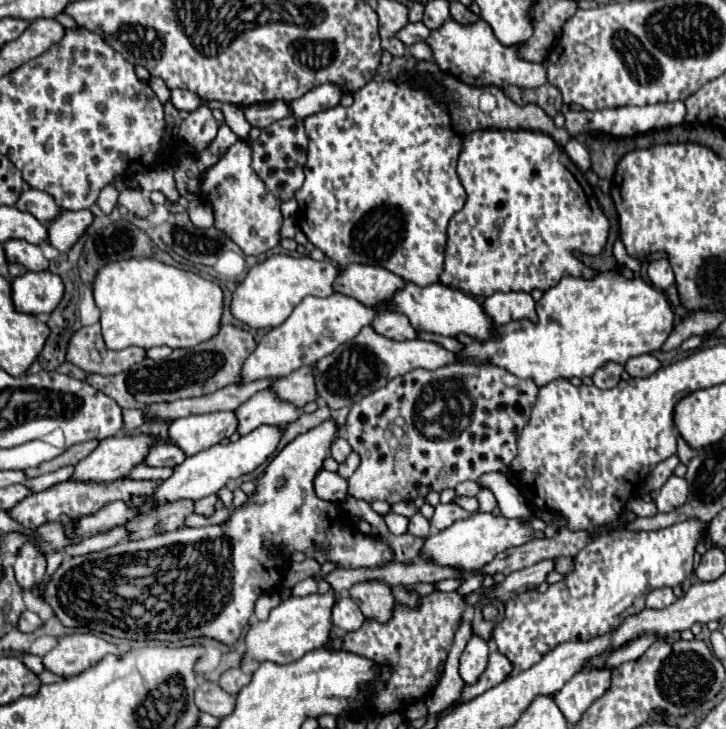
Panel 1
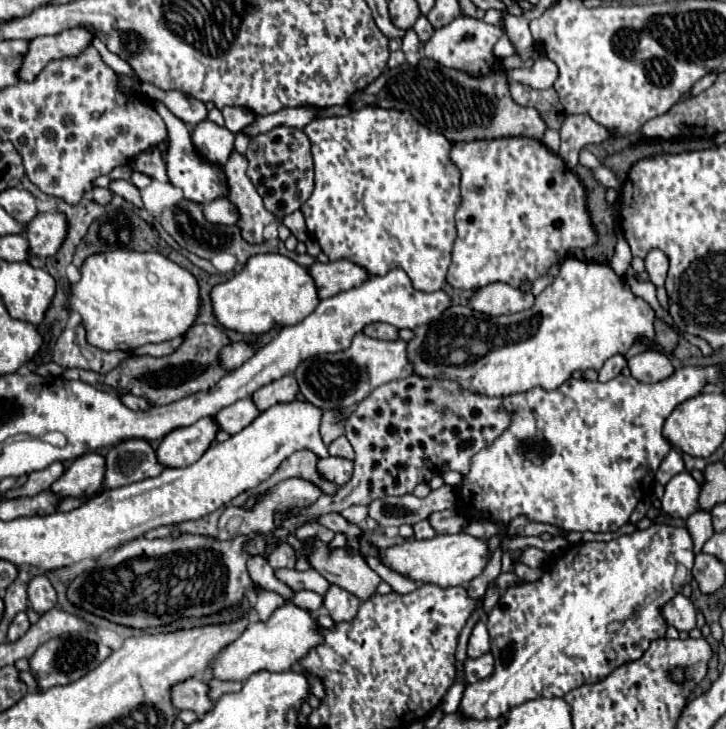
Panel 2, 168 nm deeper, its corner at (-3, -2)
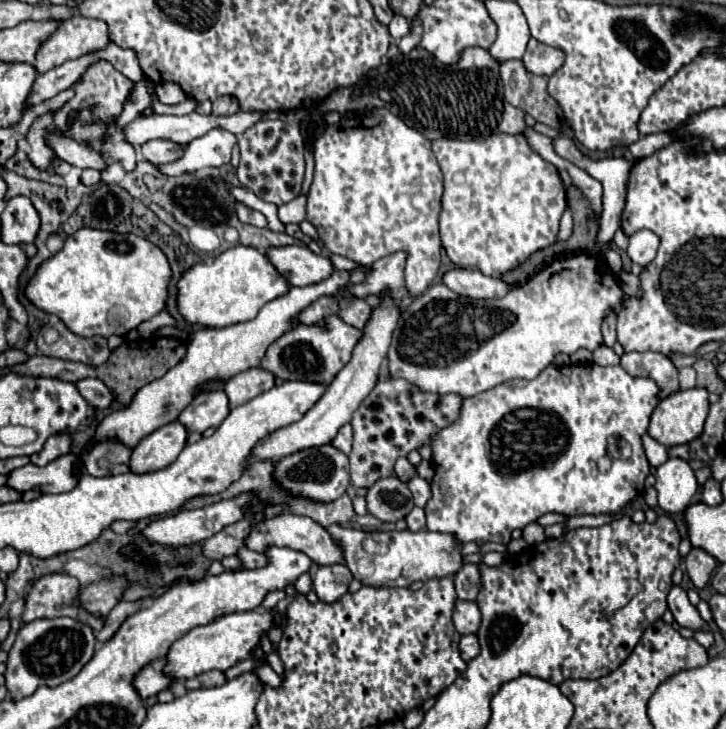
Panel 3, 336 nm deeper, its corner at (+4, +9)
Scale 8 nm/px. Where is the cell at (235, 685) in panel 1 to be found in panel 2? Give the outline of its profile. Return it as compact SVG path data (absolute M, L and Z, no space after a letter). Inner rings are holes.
M213 679L209 685L211 685L211 699L215 699L215 701L217 701L221 695L239 691L239 689L243 687L243 683L239 683L239 681L221 681L221 679Z

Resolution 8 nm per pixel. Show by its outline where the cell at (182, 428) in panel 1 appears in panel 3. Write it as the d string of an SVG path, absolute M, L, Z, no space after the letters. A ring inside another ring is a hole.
M170 422L148 434L130 456L130 472L146 474L166 468L186 446L186 428L180 422Z

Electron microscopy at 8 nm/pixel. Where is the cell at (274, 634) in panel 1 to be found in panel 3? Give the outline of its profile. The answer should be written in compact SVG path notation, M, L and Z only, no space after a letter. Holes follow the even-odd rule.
M234 612L228 616L220 616L214 622L206 624L206 626L196 626L192 628L192 632L184 634L182 638L178 638L168 654L166 654L166 666L164 666L164 674L172 680L186 680L186 678L194 678L202 672L208 670L228 670L230 666L234 666L238 660L244 658L252 658L254 648L260 644L260 636L266 634L272 628L272 614L270 612Z

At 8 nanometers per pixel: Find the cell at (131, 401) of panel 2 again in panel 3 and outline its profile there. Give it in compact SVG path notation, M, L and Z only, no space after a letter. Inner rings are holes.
M84 378L74 384L80 392L80 396L94 408L108 408L114 402L112 392L106 388L106 384L98 378Z

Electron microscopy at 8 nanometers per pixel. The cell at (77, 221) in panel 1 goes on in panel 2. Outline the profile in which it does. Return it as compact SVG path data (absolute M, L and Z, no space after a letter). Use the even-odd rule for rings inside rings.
M39 213L31 223L27 223L25 237L29 239L29 247L33 255L51 257L59 251L59 247L67 239L67 231L69 231L67 215Z

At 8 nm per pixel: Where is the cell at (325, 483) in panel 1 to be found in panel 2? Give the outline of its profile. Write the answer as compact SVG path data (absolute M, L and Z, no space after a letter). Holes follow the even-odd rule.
M293 477L293 479L287 479L287 481L281 481L277 485L275 491L267 491L259 501L257 505L251 509L251 511L245 511L241 507L225 507L225 511L221 513L221 519L219 519L219 539L233 539L235 535L253 535L255 531L263 531L263 533L271 533L274 531L274 522L271 521L277 513L285 511L287 507L309 507L313 505L319 497L321 497L321 489L303 479L303 477Z

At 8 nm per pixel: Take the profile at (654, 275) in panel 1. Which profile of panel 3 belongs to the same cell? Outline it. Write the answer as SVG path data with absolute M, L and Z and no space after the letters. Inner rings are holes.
M638 230L636 234L630 236L628 256L632 258L632 262L646 266L654 260L658 252L658 244L660 244L660 238L652 230Z

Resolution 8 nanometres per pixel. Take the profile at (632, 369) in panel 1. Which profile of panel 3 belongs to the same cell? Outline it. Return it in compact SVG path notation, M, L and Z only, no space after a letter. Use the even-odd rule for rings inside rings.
M626 352L620 360L620 366L630 376L650 378L658 386L658 398L666 398L672 392L678 392L678 370L672 360L658 352Z

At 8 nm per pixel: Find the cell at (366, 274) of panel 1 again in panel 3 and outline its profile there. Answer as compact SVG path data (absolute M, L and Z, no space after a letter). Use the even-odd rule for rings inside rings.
M270 246L264 254L292 286L316 284L334 272L328 256L318 256L308 246Z

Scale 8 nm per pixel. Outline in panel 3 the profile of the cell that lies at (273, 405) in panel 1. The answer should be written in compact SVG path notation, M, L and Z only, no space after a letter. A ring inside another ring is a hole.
M214 388L210 392L198 394L196 400L180 412L178 422L188 432L204 432L206 428L220 426L228 414L230 414L230 408L228 408L228 398L224 390Z

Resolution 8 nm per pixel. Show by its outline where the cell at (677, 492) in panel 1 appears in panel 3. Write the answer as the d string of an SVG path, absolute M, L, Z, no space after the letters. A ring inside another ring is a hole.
M668 458L662 466L656 468L656 484L658 506L664 512L684 512L688 504L694 500L698 484L694 478L694 470L682 458Z

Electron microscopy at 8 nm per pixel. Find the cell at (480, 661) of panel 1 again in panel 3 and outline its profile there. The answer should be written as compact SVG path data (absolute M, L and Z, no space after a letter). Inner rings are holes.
M456 600L454 604L454 626L460 634L476 634L480 628L480 610L472 600Z

